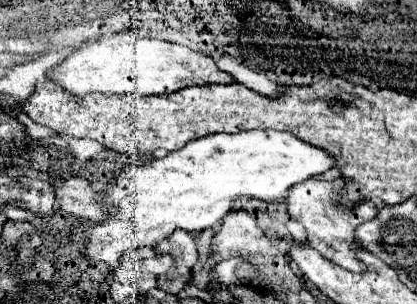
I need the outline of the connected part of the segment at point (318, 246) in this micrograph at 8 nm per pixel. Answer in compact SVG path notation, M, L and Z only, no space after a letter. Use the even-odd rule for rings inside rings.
M340 177L336 181L318 181L318 179L308 179L302 183L296 183L294 187L290 187L288 191L288 215L296 221L300 221L308 233L308 245L314 247L318 253L322 253L326 259L330 259L332 263L350 269L350 271L364 271L364 263L360 259L356 259L354 255L354 247L356 247L356 239L354 239L354 227L358 227L358 223L364 223L366 219L374 217L374 203L372 201L358 201L352 209L342 207L340 205L340 195L346 187L346 179Z

